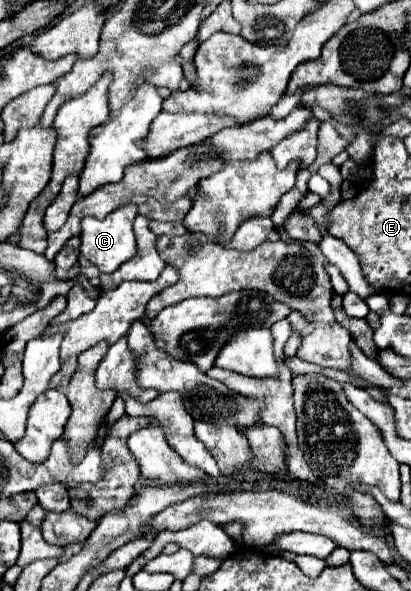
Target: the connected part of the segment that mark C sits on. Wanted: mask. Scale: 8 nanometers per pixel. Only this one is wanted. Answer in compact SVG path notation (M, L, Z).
M125 205L113 213L109 213L105 219L95 219L91 215L83 217L81 221L81 255L99 267L101 273L113 273L117 271L125 261L129 261L135 255L135 237L133 237L133 219L137 215L135 205Z

